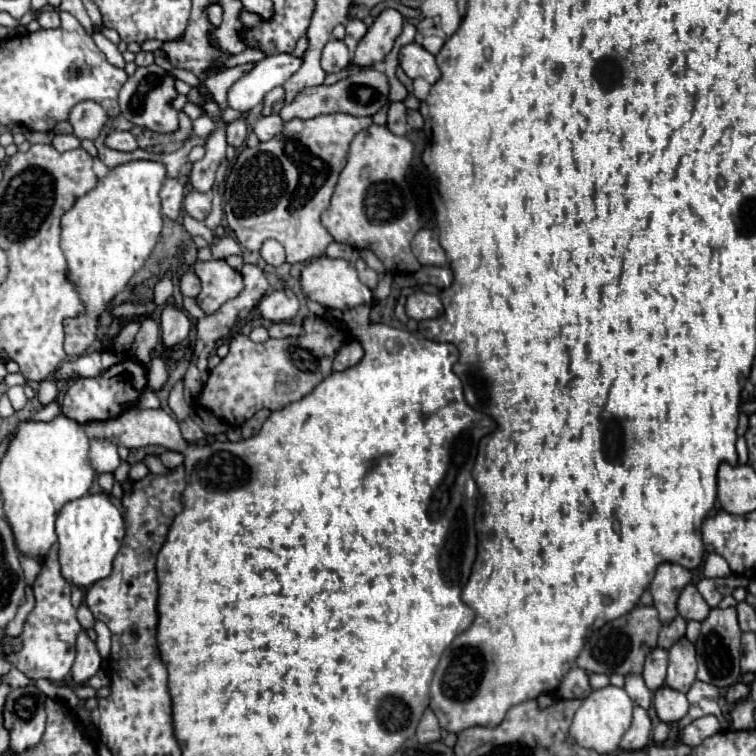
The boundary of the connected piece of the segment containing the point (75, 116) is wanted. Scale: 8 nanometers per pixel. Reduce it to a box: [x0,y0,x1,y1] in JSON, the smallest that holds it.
[69,100,107,140]

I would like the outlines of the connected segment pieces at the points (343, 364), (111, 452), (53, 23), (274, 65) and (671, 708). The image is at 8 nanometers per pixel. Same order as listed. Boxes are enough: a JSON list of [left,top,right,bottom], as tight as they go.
[[333,340,363,370],[89,440,121,474],[37,10,59,28],[229,54,301,112],[653,686,689,724]]

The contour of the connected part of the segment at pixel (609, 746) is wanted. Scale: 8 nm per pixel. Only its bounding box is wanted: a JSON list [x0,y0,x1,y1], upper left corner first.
[569,686,633,754]

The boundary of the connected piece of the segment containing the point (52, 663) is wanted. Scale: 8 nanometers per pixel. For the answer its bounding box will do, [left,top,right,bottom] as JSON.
[5,546,81,682]

